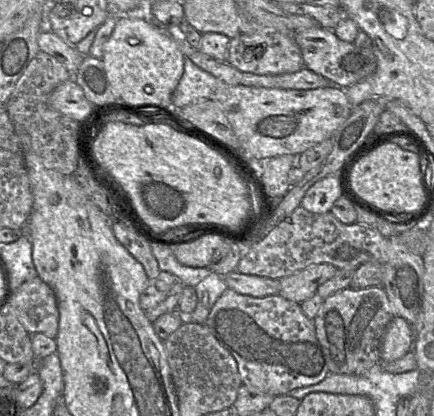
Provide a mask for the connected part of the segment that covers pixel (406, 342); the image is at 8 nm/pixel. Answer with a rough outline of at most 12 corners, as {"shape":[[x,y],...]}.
{"shape":[[393,317],[381,342],[381,362],[412,351],[414,330]]}

